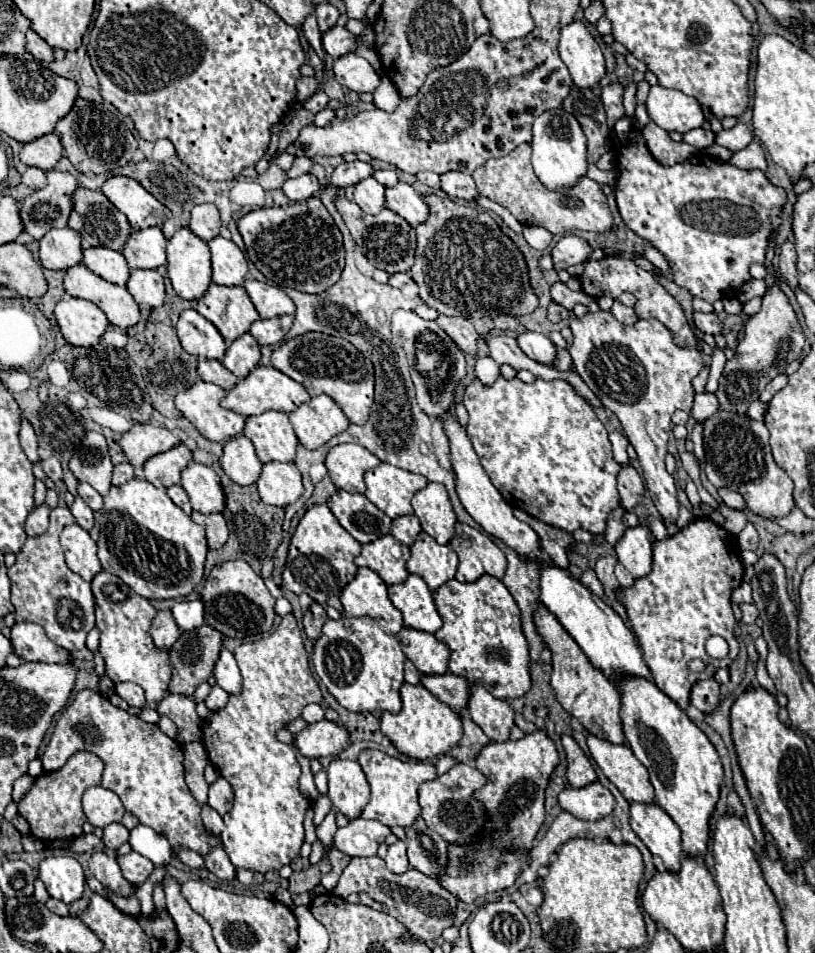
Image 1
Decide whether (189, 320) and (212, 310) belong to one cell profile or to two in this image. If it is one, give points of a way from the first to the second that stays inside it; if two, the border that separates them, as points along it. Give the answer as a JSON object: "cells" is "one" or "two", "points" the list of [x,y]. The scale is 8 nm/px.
{"cells":"two","points":[[194,307],[200,315],[203,315],[210,323],[216,326],[216,329],[220,331],[222,337],[226,340],[226,343],[229,344]]}

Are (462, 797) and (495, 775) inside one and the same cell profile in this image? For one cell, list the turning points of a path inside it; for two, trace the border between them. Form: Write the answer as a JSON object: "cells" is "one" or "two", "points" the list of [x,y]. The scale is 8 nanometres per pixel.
{"cells":"two","points":[[449,844],[469,843],[485,825],[487,819],[485,809],[482,803],[474,799],[473,794],[486,784],[486,777],[475,767]]}

